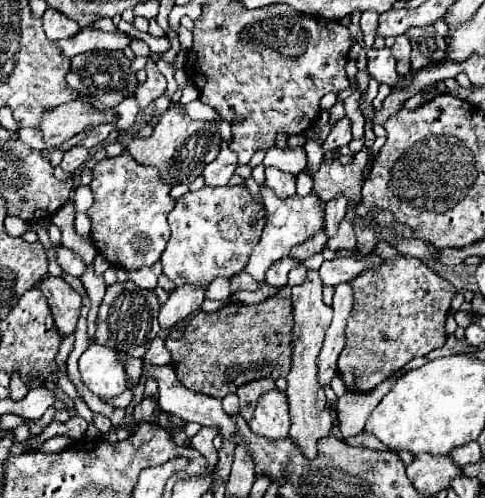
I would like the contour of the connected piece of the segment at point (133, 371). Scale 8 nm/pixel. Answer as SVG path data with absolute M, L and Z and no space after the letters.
M119 353L119 359L125 363L125 371L127 371L127 377L129 377L127 385L133 387L139 381L139 377L143 375L143 361L137 359L137 357L131 357L127 353Z

